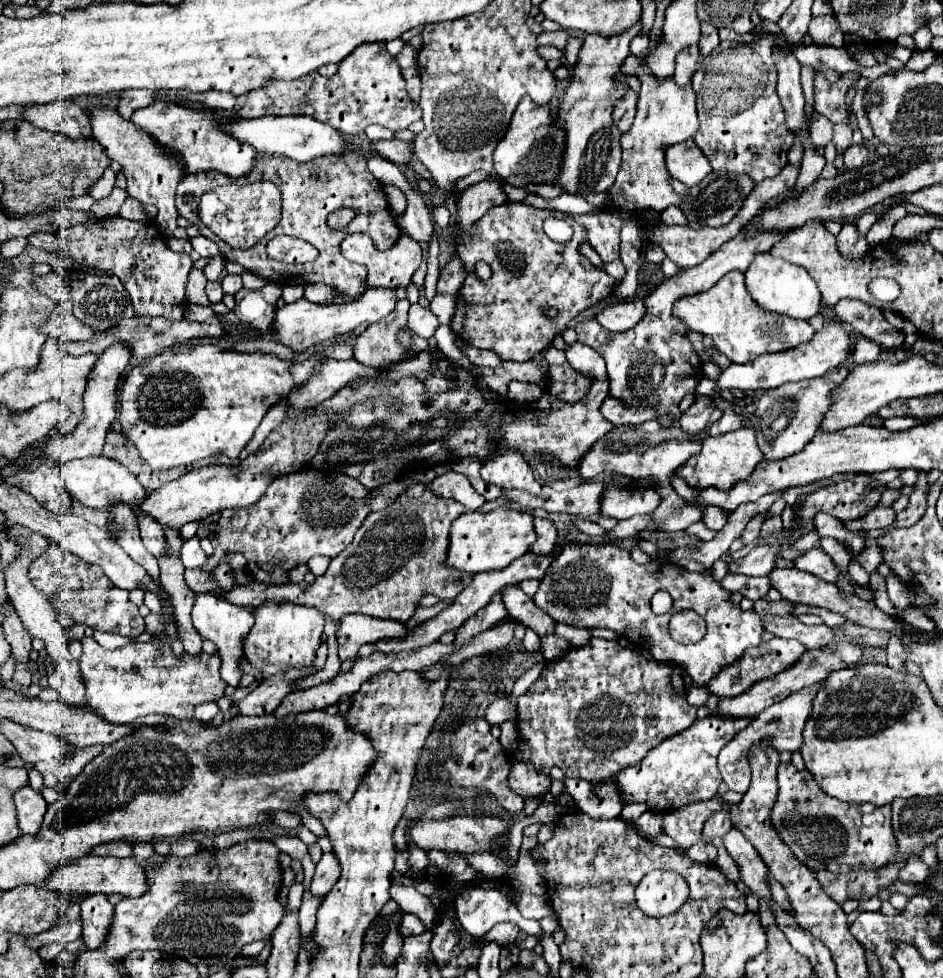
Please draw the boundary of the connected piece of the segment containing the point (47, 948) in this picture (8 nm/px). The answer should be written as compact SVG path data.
M48 943L48 945L42 945L42 947L38 949L38 953L40 953L46 961L54 961L62 949L64 949L64 947L62 947L60 943Z

